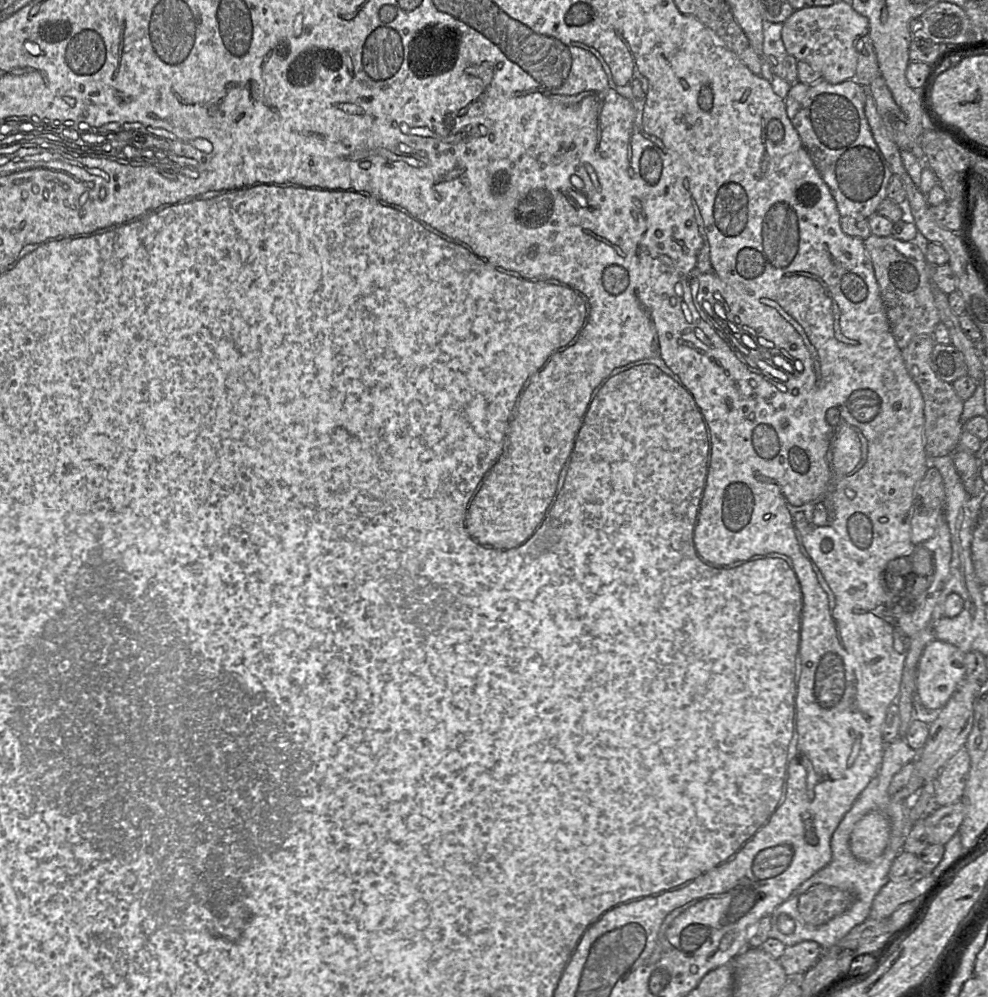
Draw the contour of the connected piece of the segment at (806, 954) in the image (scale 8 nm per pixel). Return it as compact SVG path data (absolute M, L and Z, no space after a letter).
M803 941L786 947L778 959L789 981L792 975L804 975L811 969L822 955L821 946L814 941Z

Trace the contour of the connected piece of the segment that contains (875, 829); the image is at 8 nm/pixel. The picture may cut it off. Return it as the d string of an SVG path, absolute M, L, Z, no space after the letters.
M870 812L855 824L849 840L850 850L858 860L871 862L883 853L889 837L889 820L879 812Z

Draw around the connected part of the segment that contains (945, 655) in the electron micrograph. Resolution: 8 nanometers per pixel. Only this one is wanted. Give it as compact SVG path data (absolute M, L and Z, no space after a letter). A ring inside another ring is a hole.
M937 639L926 644L918 665L916 684L921 703L928 712L939 712L965 678L965 653Z

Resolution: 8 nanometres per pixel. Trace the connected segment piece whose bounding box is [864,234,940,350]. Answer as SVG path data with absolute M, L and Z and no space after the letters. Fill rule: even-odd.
M871 234L864 246L872 261L877 283L880 287L889 326L897 343L903 350L918 335L933 335L940 323L930 280L930 264L917 241L901 241L892 235L880 237Z

